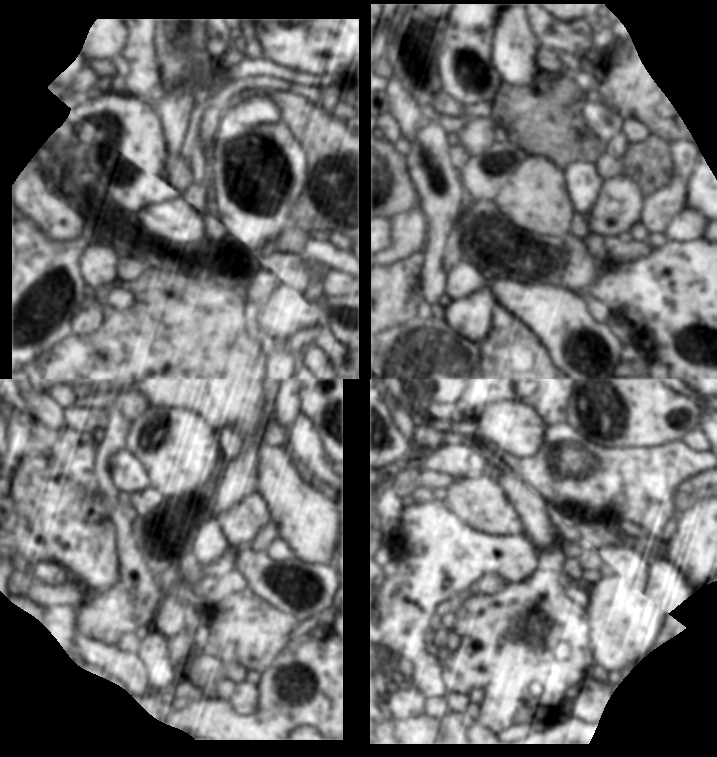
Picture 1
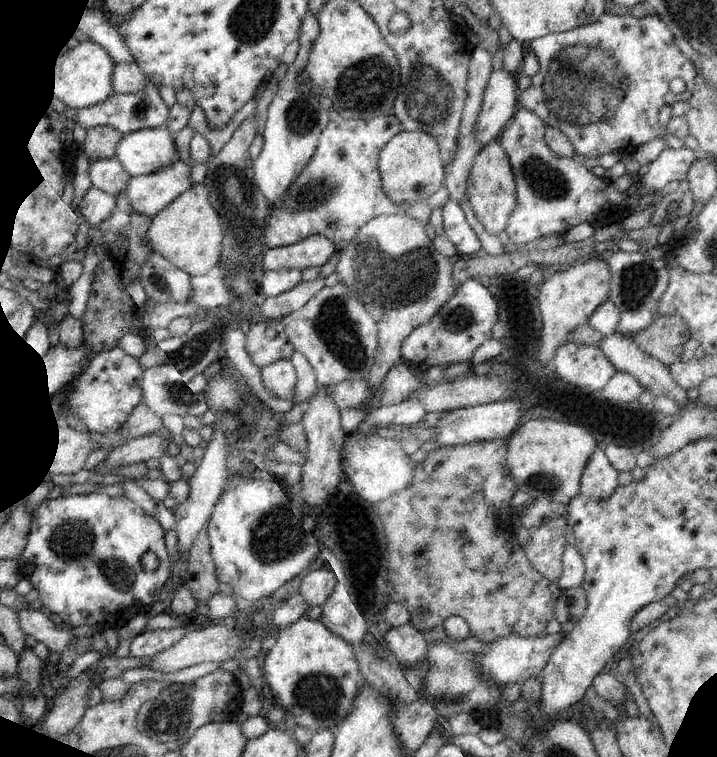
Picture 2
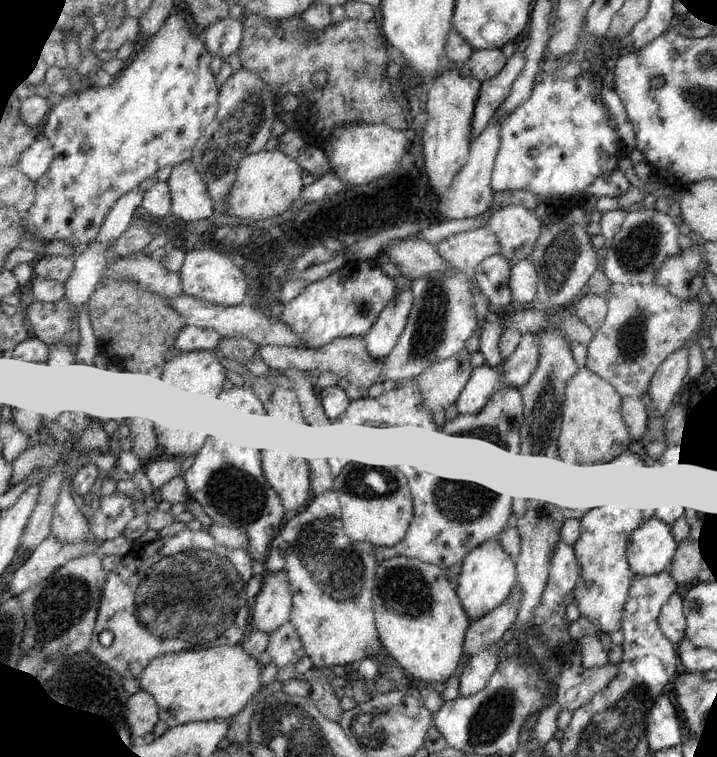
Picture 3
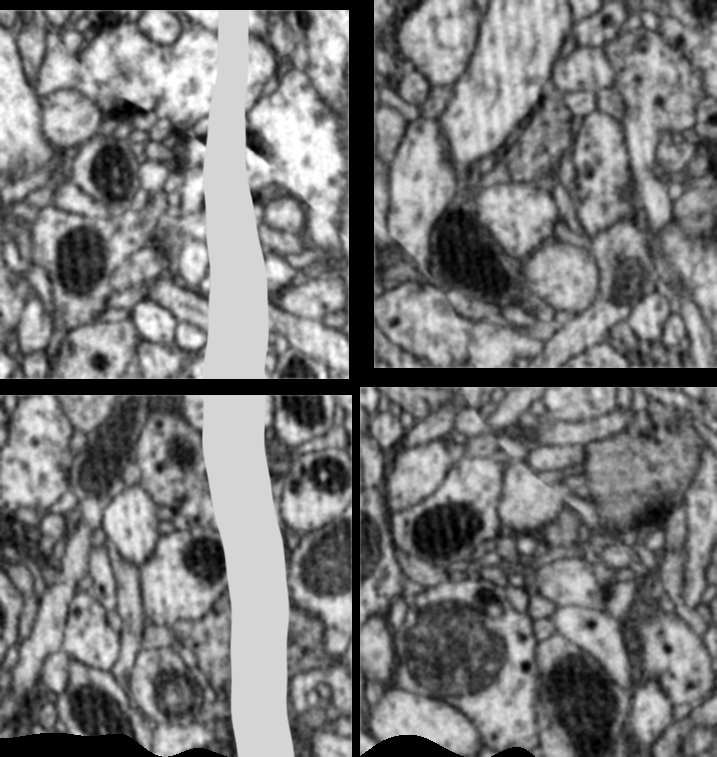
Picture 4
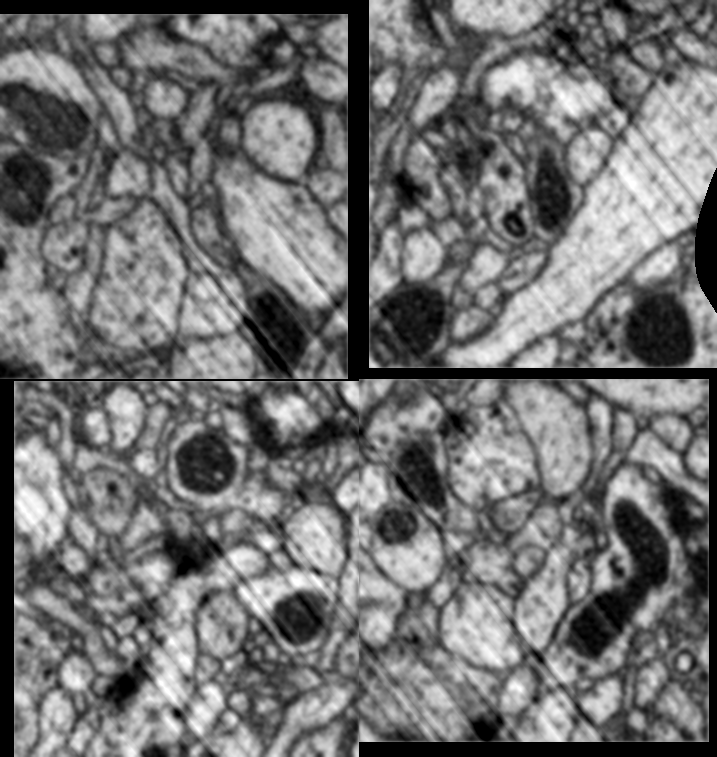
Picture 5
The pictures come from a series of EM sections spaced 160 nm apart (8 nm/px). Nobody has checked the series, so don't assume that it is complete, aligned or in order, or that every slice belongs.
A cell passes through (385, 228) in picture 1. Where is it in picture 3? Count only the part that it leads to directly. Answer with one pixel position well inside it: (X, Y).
(518, 229)

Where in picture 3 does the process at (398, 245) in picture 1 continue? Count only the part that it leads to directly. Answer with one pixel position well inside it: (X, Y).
(525, 279)

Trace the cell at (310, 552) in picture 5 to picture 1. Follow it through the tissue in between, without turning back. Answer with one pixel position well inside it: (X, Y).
(481, 501)

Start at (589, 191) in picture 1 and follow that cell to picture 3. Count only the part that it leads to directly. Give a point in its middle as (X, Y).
(602, 591)

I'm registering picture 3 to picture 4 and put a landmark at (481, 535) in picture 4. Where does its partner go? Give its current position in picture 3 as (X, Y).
(199, 486)

